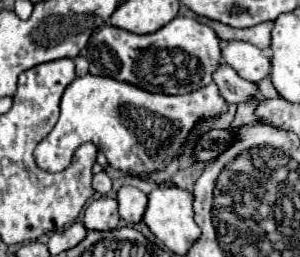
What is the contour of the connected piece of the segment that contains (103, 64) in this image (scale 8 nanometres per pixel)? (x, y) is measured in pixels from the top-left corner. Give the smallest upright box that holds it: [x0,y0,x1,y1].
[85,16,221,94]

